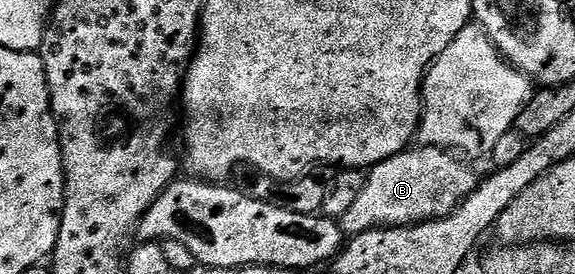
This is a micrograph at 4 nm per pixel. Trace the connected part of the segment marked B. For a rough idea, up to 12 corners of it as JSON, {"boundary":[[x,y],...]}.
{"boundary":[[444,147],[368,168],[346,236],[442,219],[479,175]]}

